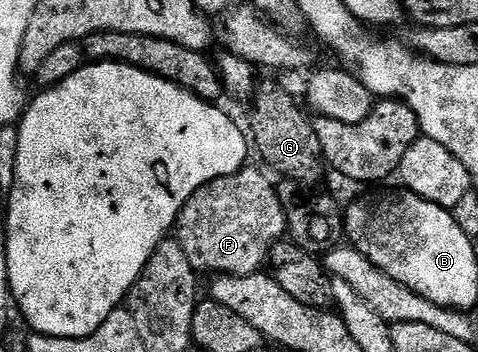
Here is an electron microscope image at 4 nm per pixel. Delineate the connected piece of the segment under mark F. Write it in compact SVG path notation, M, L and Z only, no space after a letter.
M252 167L199 187L179 211L175 226L179 247L183 247L191 267L201 275L226 273L246 277L262 272L271 247L286 233L285 208L281 206L276 184Z

